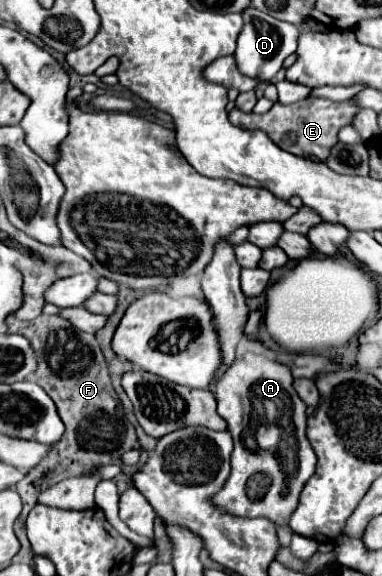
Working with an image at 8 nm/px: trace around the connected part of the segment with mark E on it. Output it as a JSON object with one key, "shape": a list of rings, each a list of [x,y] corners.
{"shape":[[[307,97],[291,105],[281,105],[275,103],[269,113],[257,115],[257,113],[243,113],[239,109],[233,109],[229,113],[229,121],[241,129],[261,129],[269,135],[269,139],[281,147],[283,151],[289,151],[299,157],[311,157],[319,161],[327,161],[331,147],[337,141],[337,131],[343,125],[349,125],[355,111],[359,107],[353,105],[351,101],[335,103],[329,99],[317,99],[317,97]]]}

